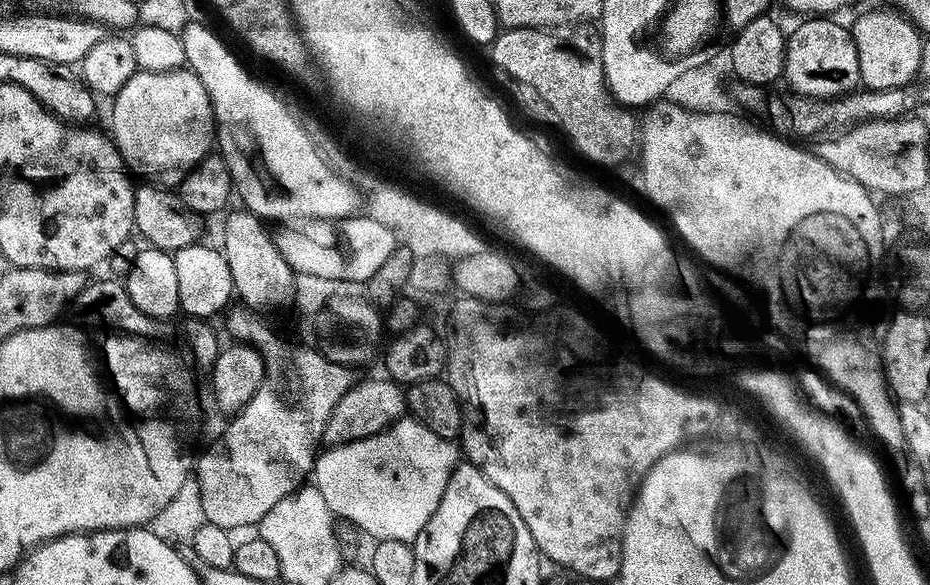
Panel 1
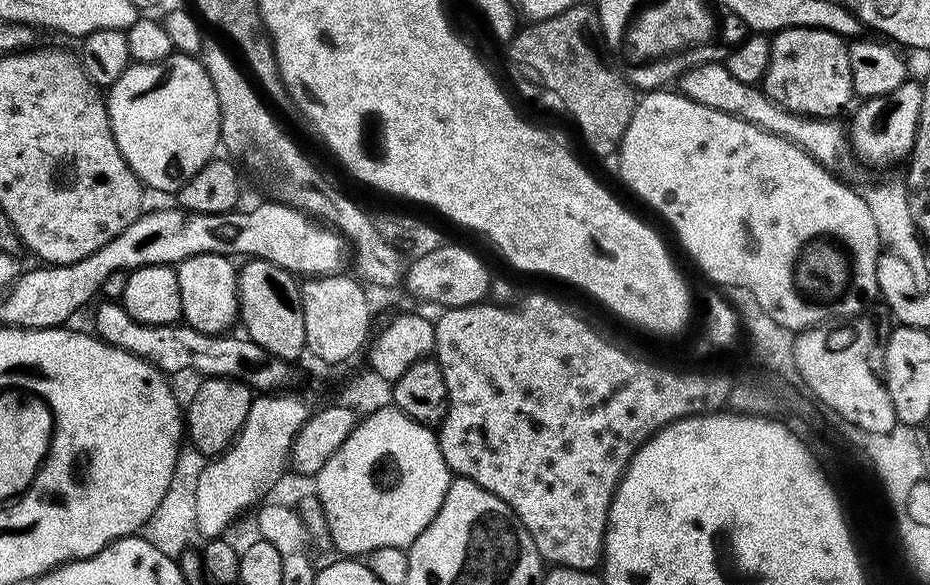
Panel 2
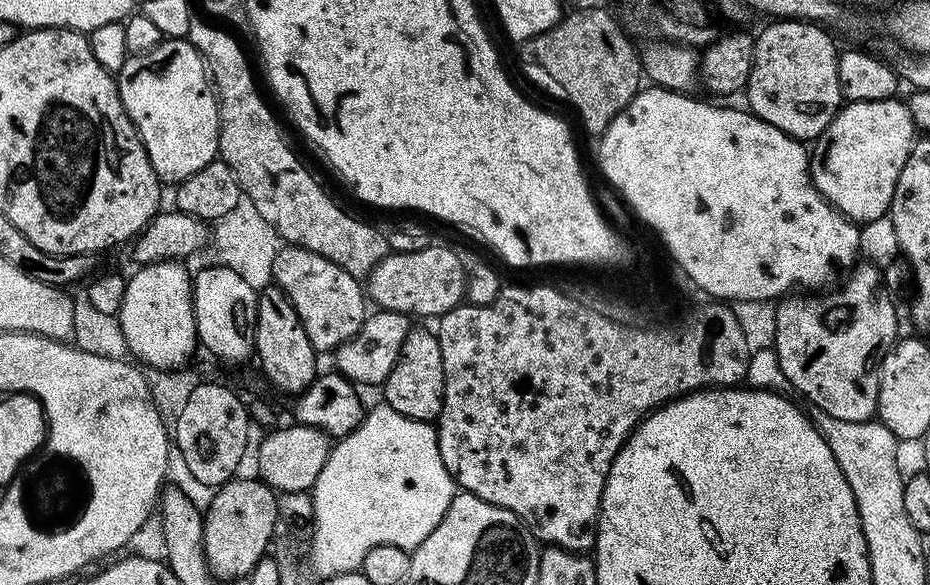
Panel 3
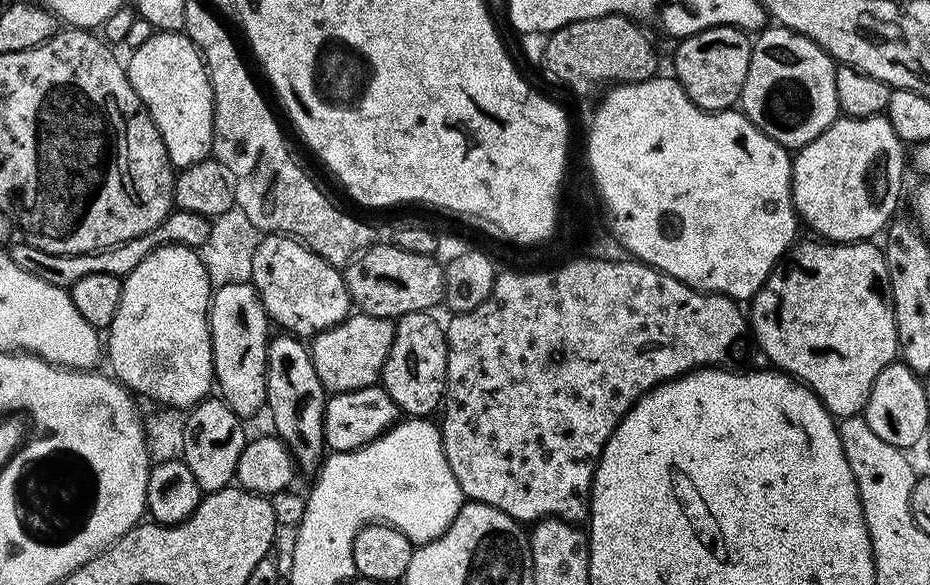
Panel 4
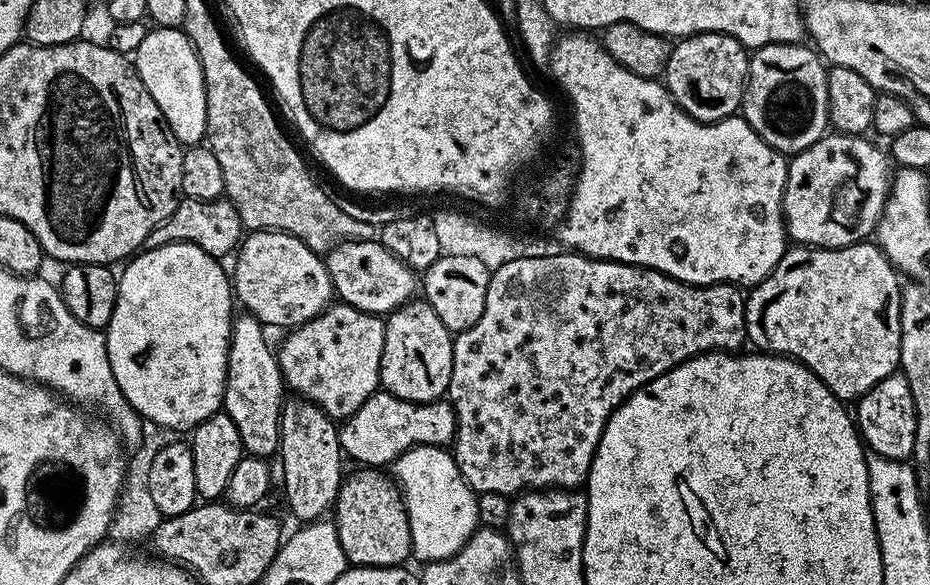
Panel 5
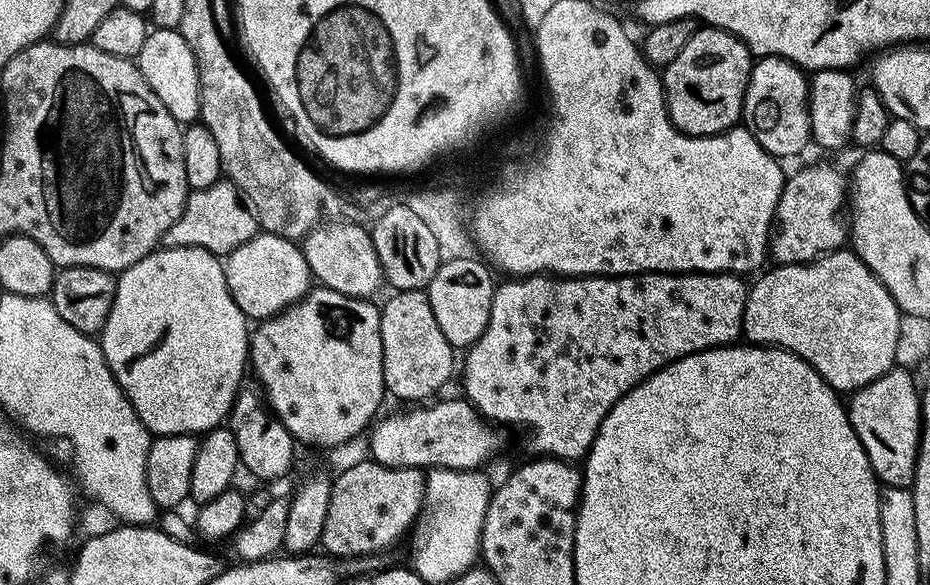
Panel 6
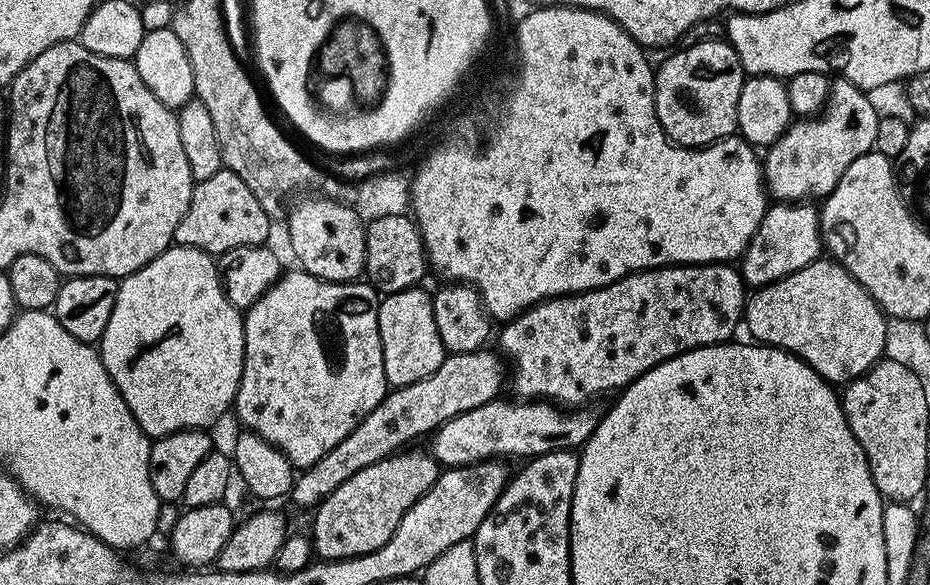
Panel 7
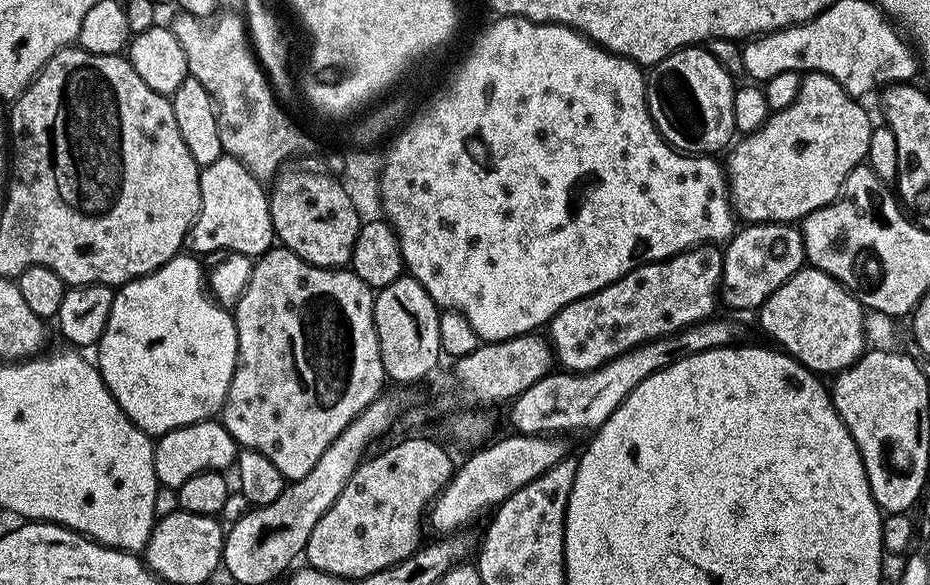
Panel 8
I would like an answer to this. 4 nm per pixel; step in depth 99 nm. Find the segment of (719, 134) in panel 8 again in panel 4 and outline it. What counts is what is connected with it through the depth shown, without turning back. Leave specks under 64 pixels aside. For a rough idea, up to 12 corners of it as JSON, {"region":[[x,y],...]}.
{"region":[[707,28],[676,48],[675,79],[704,112],[731,109],[752,40]]}

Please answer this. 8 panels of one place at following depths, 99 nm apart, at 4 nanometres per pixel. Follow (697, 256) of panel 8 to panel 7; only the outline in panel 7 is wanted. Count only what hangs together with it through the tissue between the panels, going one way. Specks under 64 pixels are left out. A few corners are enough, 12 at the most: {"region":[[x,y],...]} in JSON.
{"region":[[731,263],[632,272],[500,332],[515,395],[619,393],[733,339]]}

